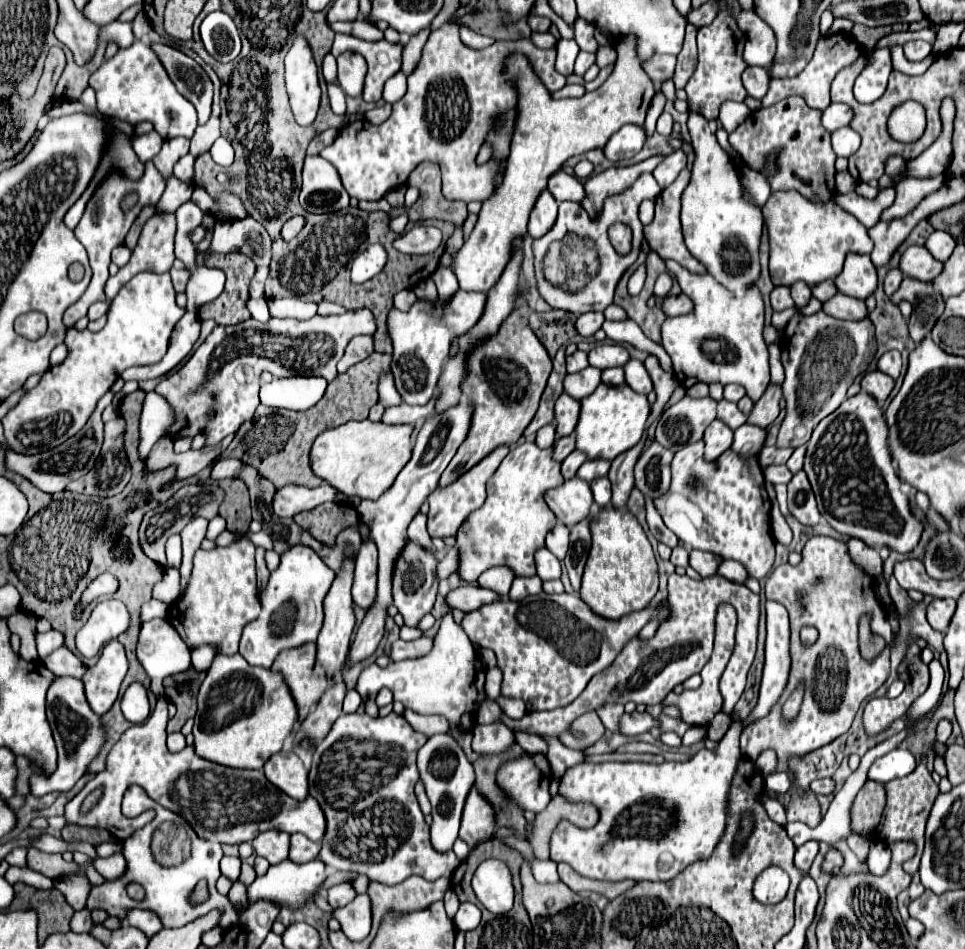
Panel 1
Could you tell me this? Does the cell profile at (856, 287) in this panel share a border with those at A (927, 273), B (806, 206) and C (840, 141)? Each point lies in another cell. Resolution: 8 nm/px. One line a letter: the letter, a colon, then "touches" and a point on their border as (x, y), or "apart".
A: apart
B: touches (845, 258)
C: apart

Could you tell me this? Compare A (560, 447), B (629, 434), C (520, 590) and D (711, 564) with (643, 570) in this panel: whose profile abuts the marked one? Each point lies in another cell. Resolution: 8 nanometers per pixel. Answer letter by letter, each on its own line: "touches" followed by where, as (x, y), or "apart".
A: apart
B: apart
C: apart
D: apart

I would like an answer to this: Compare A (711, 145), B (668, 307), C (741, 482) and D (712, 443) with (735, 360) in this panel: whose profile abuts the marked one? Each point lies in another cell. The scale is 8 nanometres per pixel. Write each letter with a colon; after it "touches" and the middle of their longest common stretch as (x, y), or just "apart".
A: touches (727, 288)
B: touches (687, 312)
C: apart
D: apart

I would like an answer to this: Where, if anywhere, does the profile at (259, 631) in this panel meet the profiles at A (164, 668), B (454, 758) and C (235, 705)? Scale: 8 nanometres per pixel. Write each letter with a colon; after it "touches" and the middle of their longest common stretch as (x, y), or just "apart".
A: apart
B: apart
C: touches (251, 664)

